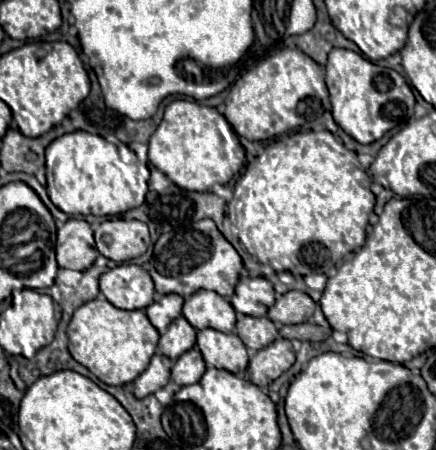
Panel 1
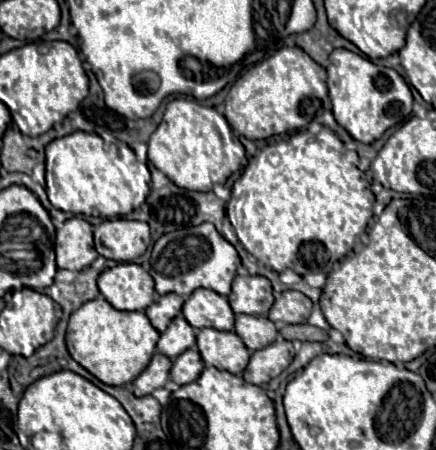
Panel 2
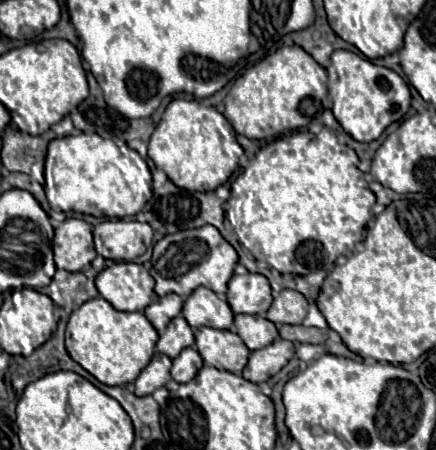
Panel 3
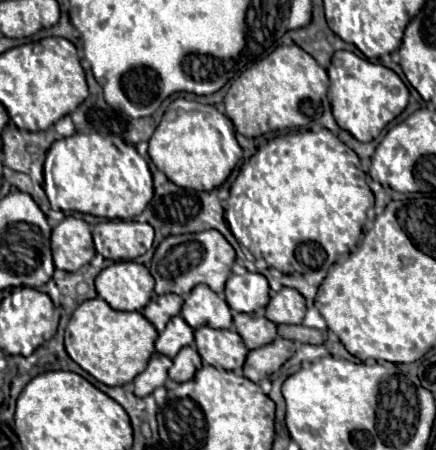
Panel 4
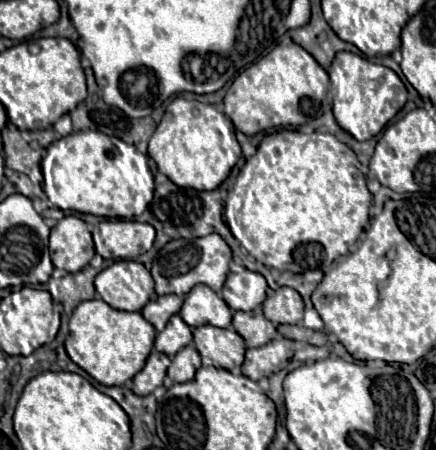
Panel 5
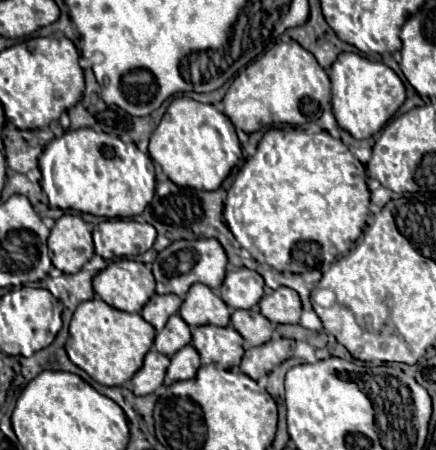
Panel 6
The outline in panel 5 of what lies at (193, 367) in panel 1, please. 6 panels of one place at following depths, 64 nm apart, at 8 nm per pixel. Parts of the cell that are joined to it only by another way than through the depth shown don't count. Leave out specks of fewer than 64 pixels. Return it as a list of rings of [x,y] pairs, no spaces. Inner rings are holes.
[[[184,346],[174,358],[172,358],[172,366],[168,368],[168,376],[174,382],[188,382],[192,380],[192,376],[196,374],[196,370],[200,368],[200,354],[196,352],[196,348]]]

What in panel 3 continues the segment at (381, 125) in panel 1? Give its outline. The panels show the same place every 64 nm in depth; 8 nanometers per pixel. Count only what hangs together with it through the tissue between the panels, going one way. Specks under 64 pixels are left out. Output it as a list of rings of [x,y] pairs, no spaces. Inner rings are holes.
[[[336,50],[330,58],[328,96],[332,98],[332,112],[340,126],[358,142],[376,140],[392,122],[398,122],[410,110],[410,88],[390,68],[376,66],[364,56],[348,50]]]

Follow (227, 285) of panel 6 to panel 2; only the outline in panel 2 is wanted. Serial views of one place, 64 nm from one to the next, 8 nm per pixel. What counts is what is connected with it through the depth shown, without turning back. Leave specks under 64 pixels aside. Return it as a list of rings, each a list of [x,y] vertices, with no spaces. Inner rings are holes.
[[[236,276],[228,302],[236,314],[266,316],[274,302],[270,280],[264,276]]]

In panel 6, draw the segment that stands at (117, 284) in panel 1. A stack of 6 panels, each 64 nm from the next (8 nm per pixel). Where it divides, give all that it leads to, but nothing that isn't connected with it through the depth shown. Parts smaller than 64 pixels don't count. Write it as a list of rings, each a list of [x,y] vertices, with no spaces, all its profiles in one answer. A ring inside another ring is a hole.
[[[122,258],[96,274],[94,292],[118,310],[140,312],[154,294],[154,276],[142,262]]]

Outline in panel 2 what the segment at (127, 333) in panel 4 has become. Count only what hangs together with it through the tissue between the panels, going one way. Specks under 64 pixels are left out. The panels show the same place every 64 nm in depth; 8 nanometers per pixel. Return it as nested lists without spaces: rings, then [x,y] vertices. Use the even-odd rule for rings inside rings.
[[[98,296],[72,312],[66,332],[66,346],[70,356],[100,382],[110,386],[132,382],[148,366],[156,342],[158,332],[152,328],[144,312],[120,312],[104,296]]]

